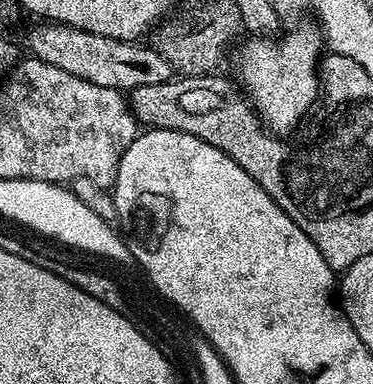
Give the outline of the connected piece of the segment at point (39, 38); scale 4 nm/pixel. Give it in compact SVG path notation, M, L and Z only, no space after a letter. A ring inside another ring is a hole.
M42 20L33 24L37 25L31 26L25 33L28 52L43 63L51 63L51 67L59 67L59 71L67 71L67 75L79 75L79 79L87 79L87 83L128 91L174 80L171 63L167 63L167 59L163 59L163 55L152 44L141 45L140 40L111 39L71 25L58 25L56 21Z

